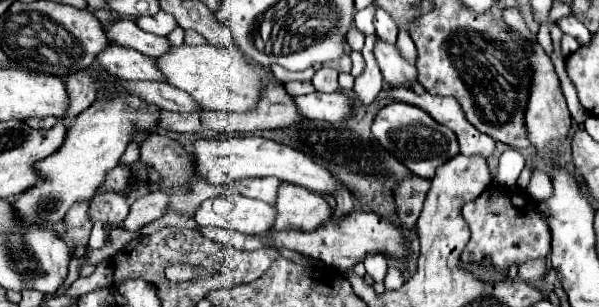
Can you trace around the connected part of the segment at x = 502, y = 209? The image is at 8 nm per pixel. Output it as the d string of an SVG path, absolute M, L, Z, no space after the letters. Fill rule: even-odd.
M488 189L476 201L470 201L462 207L462 215L470 225L472 237L462 253L462 263L482 261L484 257L492 259L492 265L498 269L508 269L514 263L524 263L528 259L546 257L550 251L550 229L546 219L538 211L538 205L524 201L518 195L504 195L498 189Z

